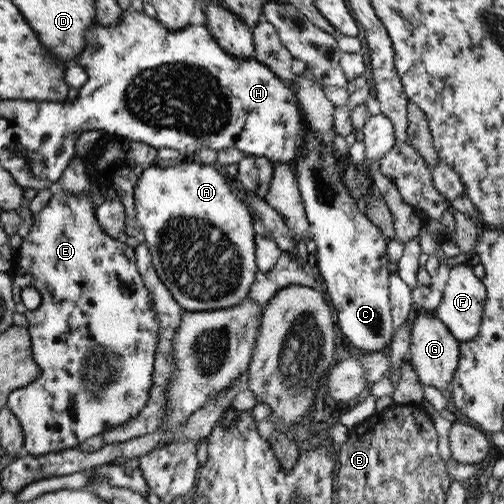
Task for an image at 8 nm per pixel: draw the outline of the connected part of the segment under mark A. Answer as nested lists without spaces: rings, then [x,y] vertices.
[[[186,162],[169,167],[156,167],[151,164],[139,174],[137,184],[133,189],[133,200],[136,220],[139,224],[140,232],[143,235],[143,241],[145,241],[147,247],[149,247],[149,256],[151,257],[151,263],[153,263],[155,273],[157,273],[159,280],[165,285],[165,288],[169,290],[169,294],[173,296],[173,300],[175,300],[181,308],[185,311],[219,310],[221,308],[235,306],[235,304],[239,304],[245,296],[248,296],[251,283],[258,274],[257,265],[255,265],[255,255],[253,254],[255,241],[253,241],[254,230],[251,223],[252,218],[250,213],[246,210],[244,203],[237,200],[233,192],[231,192],[230,179],[228,179],[228,177],[222,176],[215,170],[213,165],[210,164]]]

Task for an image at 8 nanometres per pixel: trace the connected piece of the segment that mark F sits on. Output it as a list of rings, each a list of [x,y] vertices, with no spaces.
[[[465,263],[453,265],[449,269],[440,303],[434,308],[433,314],[439,322],[442,322],[447,327],[447,330],[453,338],[458,341],[468,341],[471,340],[479,330],[485,297],[485,287],[480,279],[473,275],[472,268]]]

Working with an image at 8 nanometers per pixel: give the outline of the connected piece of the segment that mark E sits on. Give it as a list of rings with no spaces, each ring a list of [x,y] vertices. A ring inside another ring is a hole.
[[[59,187],[52,188],[52,195],[42,210],[32,214],[33,224],[29,228],[26,236],[22,238],[21,244],[15,250],[15,257],[12,268],[12,295],[15,311],[23,314],[27,319],[26,330],[31,338],[31,357],[35,364],[39,366],[39,377],[33,382],[23,385],[21,388],[11,390],[6,398],[5,406],[13,412],[13,416],[18,420],[22,427],[22,446],[23,454],[29,454],[37,457],[43,454],[54,453],[60,450],[73,449],[73,446],[85,442],[91,436],[98,436],[101,432],[107,432],[115,426],[121,426],[121,422],[129,421],[129,418],[137,416],[139,410],[145,406],[147,396],[149,396],[149,386],[151,386],[151,370],[153,370],[154,355],[156,354],[155,344],[157,344],[157,330],[159,330],[159,321],[155,317],[153,303],[149,299],[149,292],[145,289],[141,275],[137,272],[135,266],[135,257],[133,248],[125,244],[122,239],[109,237],[101,226],[97,223],[95,217],[96,206],[93,201],[89,201],[83,193],[67,193]],[[31,286],[40,296],[39,305],[33,310],[27,310],[19,298],[19,292],[22,288]]]

